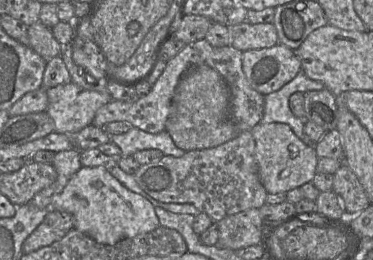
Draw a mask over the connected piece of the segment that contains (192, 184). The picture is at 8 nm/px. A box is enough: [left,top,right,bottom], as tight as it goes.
[134,130,268,222]

